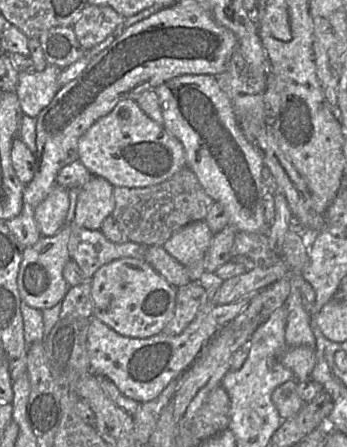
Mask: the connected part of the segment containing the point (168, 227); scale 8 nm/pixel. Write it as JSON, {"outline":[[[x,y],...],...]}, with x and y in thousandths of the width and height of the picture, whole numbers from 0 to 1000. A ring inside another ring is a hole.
{"outline":[[[539,371],[450,414],[409,421],[329,418],[326,438],[331,463],[320,483],[334,490],[357,532],[424,553],[470,550],[519,510],[585,494],[617,452]]]}

